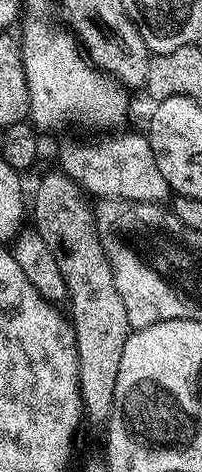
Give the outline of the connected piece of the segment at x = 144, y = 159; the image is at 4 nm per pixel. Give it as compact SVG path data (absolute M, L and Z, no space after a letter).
M125 131L122 135L109 135L106 139L97 139L94 143L65 143L57 151L60 170L81 184L90 196L101 199L130 199L144 203L161 203L170 198L171 192L159 165L155 165L155 153L149 144L148 134L137 131Z

